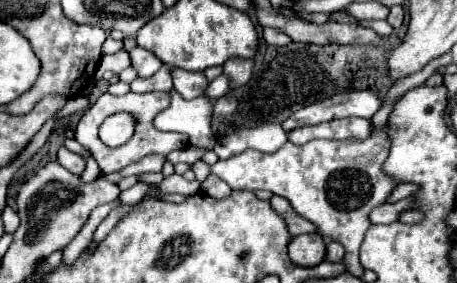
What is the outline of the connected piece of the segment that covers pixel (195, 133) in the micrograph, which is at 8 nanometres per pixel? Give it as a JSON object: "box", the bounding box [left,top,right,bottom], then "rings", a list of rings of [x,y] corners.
{"box":[155,90,213,148],"rings":[[[171,90],[171,106],[155,118],[155,128],[183,132],[189,136],[193,146],[213,148],[211,112],[213,102],[209,98],[199,96],[195,100],[183,100],[175,90]]]}

